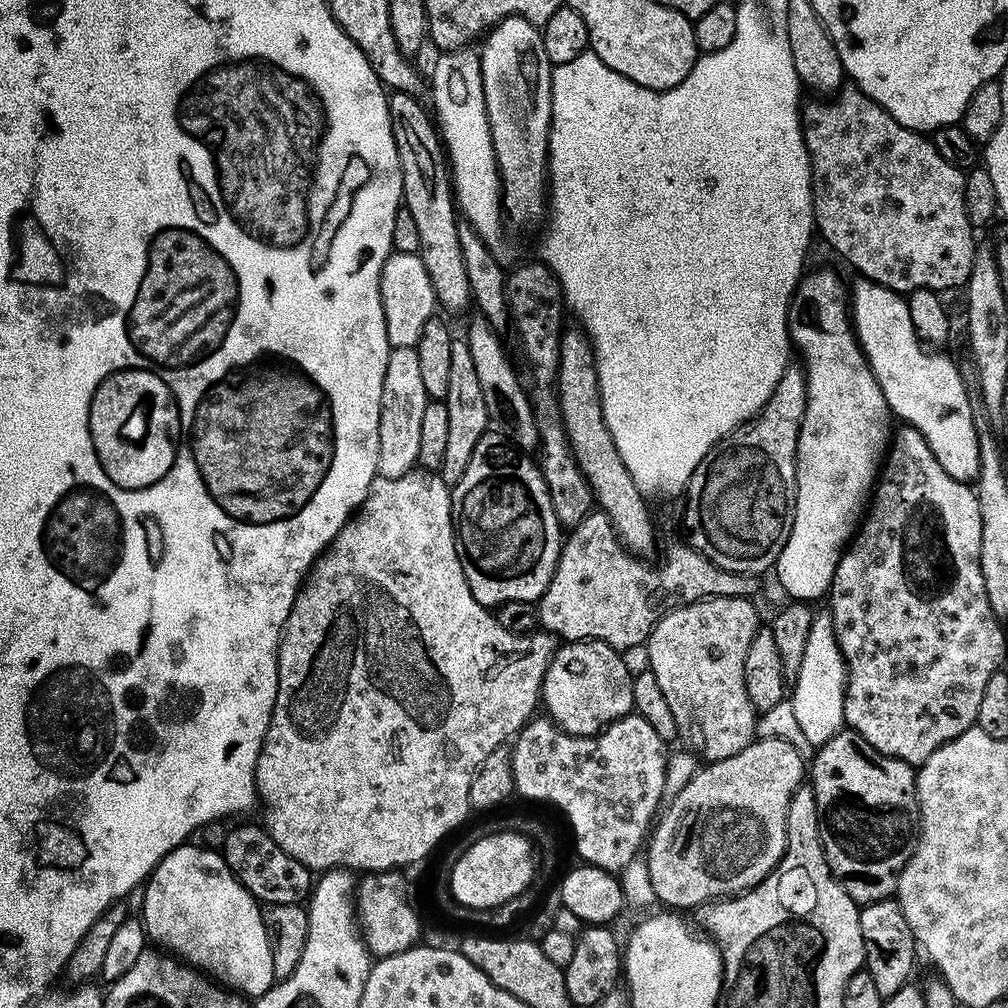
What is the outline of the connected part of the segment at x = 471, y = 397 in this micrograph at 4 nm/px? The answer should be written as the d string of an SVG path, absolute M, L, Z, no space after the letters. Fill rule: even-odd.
M453 339L450 350L450 390L444 399L444 405L450 414L450 427L446 433L446 455L442 458L439 475L448 485L454 485L466 465L470 462L470 454L474 454L474 446L478 446L478 438L489 431L490 421L486 410L486 398L482 398L482 386L478 382L478 374L474 370L474 358L468 349L467 339Z

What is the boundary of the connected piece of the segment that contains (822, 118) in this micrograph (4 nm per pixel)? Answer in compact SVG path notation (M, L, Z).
M855 86L841 87L831 98L820 98L817 104L805 103L802 108L802 127L804 145L808 151L808 161L812 167L812 218L815 231L849 264L860 271L865 280L873 280L875 284L886 286L890 290L907 294L919 288L929 288L931 292L947 293L947 288L963 289L970 278L970 270L974 266L978 241L972 237L974 225L969 222L964 201L965 173L940 156L933 141L927 135L911 132L902 126L878 102L874 102L861 88Z

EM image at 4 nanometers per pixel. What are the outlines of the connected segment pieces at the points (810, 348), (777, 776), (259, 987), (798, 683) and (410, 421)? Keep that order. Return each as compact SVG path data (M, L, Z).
M824 268L821 272L809 271L807 275L801 279L796 286L796 294L792 297L792 307L790 319L788 322L788 335L791 343L800 351L804 377L806 378L806 410L804 417L800 419L800 437L798 438L798 446L796 447L796 513L794 514L794 522L792 523L792 533L786 542L786 546L782 550L782 554L778 554L778 562L774 569L774 575L778 583L784 587L784 592L796 602L813 602L819 598L827 597L834 578L834 570L838 566L841 555L846 545L851 541L854 533L857 531L858 525L861 523L862 517L865 515L866 509L870 504L870 497L874 492L874 485L878 480L878 473L886 459L886 453L890 447L890 428L888 432L888 420L890 421L890 413L888 403L882 394L882 390L878 386L878 382L874 378L874 374L868 368L868 359L864 356L864 352L860 348L860 344L856 341L856 329L852 327L852 317L850 315L850 292L844 288L844 280L836 272Z
M780 736L760 739L753 739L730 758L705 763L682 790L674 793L664 817L655 821L646 840L646 863L650 886L654 886L654 894L661 905L672 910L695 910L713 900L738 896L761 884L784 856L788 849L790 802L805 783L806 760L790 741Z
M185 842L166 854L143 885L144 892L144 934L153 945L167 950L173 957L187 962L191 967L207 974L225 989L248 998L266 994L277 983L274 974L274 958L270 930L264 925L261 905L238 882L219 851L199 848L193 842Z
M817 615L812 622L810 638L806 642L806 654L802 654L802 670L798 670L794 687L791 689L792 716L800 727L800 732L812 743L812 746L824 744L835 732L845 727L844 705L838 699L846 683L844 655L836 644L836 635L832 629L831 615Z
M393 348L388 353L386 362L386 378L382 390L382 406L380 407L380 425L378 426L378 466L379 475L386 478L402 478L402 474L413 471L418 464L418 445L422 413L426 411L430 397L426 394L426 386L422 386L418 354L415 348Z

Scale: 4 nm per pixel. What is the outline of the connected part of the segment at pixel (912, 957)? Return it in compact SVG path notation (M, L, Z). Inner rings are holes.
M889 898L863 905L860 908L860 925L866 971L870 978L874 978L878 994L886 998L898 994L898 990L905 988L913 979L912 967L916 964L916 952L918 956L918 945L910 930L910 922L906 922L906 914L902 914L899 899Z

